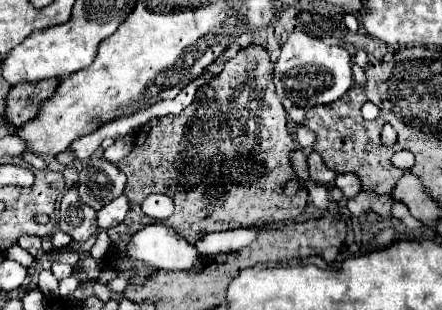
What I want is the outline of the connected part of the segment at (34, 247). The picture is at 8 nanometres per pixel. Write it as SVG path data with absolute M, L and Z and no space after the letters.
M21 235L19 237L19 245L23 249L27 249L33 257L41 253L41 237L37 237L37 235Z

